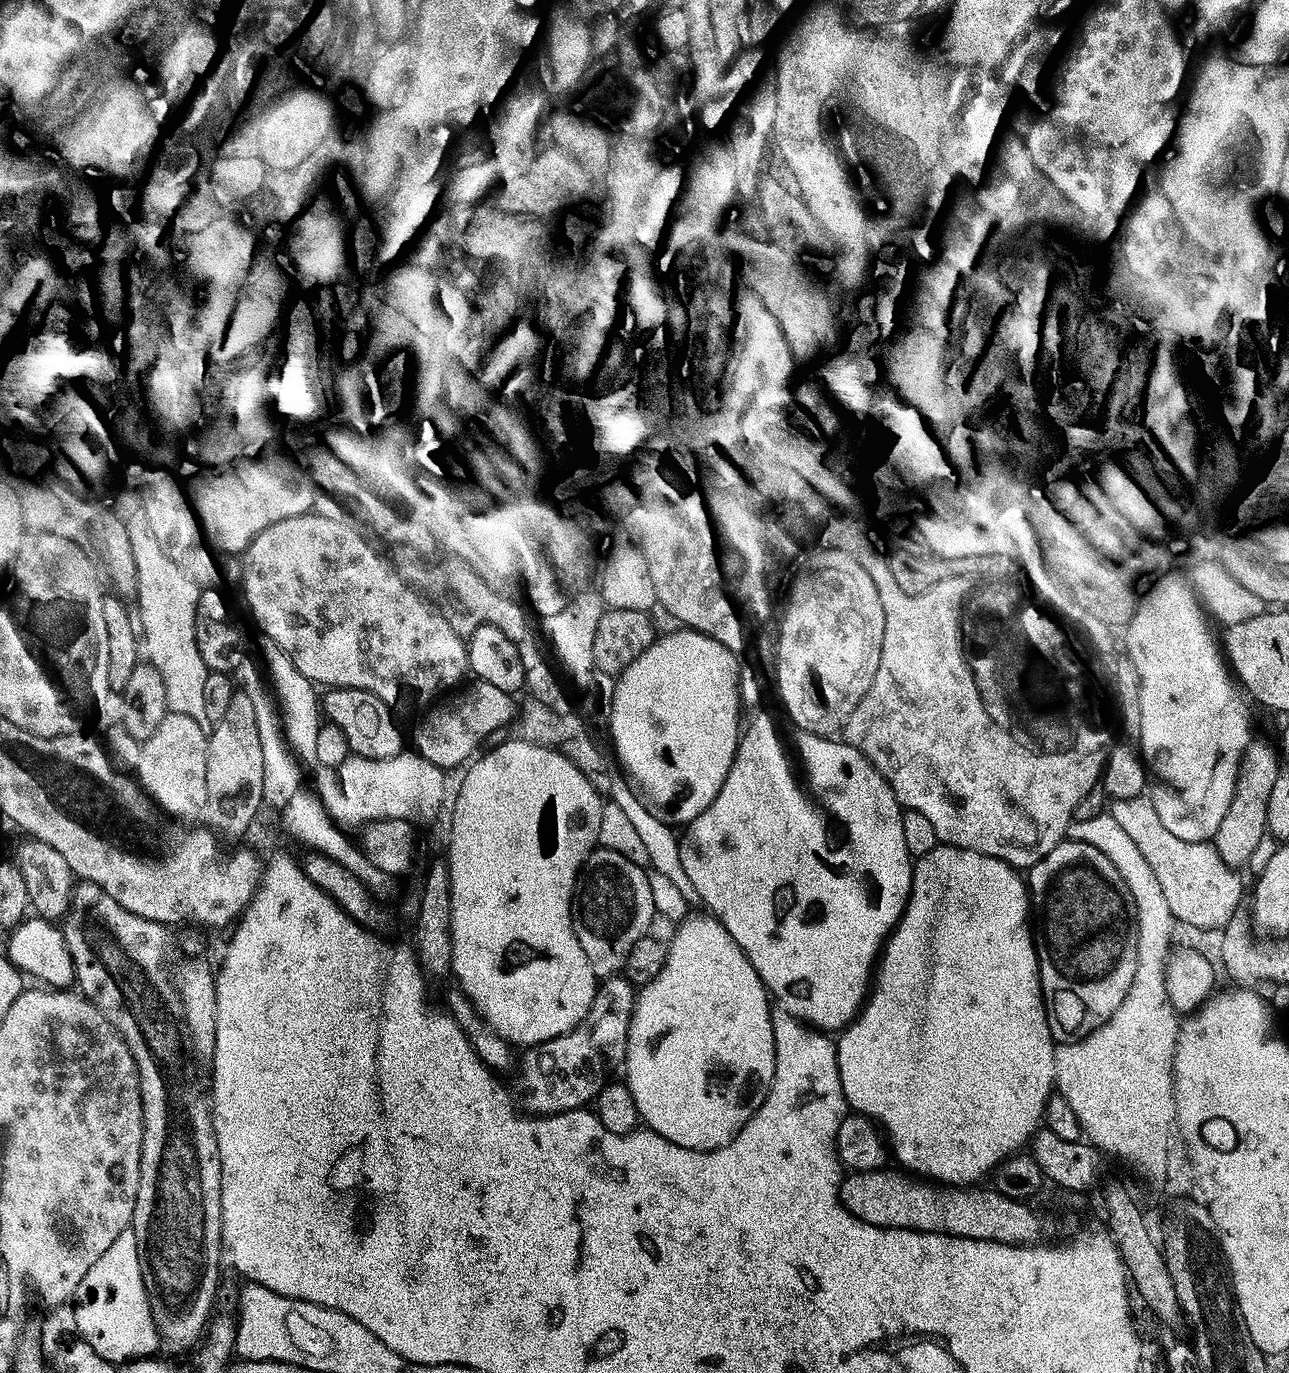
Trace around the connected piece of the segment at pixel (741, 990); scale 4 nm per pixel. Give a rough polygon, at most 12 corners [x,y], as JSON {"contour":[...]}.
{"contour":[[688,914],[637,991],[623,1079],[669,1145],[721,1148],[767,1098],[768,990]]}

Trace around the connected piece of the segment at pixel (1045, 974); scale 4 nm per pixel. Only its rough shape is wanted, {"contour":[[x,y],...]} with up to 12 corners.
{"contour":[[1061,840],[1027,869],[1056,1044],[1101,1028],[1138,966],[1110,858]]}

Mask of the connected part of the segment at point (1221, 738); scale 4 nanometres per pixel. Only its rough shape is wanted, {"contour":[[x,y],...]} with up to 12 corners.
{"contour":[[1189,581],[1126,626],[1152,812],[1215,837],[1254,738]]}

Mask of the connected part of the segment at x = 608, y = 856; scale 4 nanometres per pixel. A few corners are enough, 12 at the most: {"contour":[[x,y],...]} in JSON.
{"contour":[[597,846],[572,929],[598,978],[627,965],[658,913],[643,867]]}

